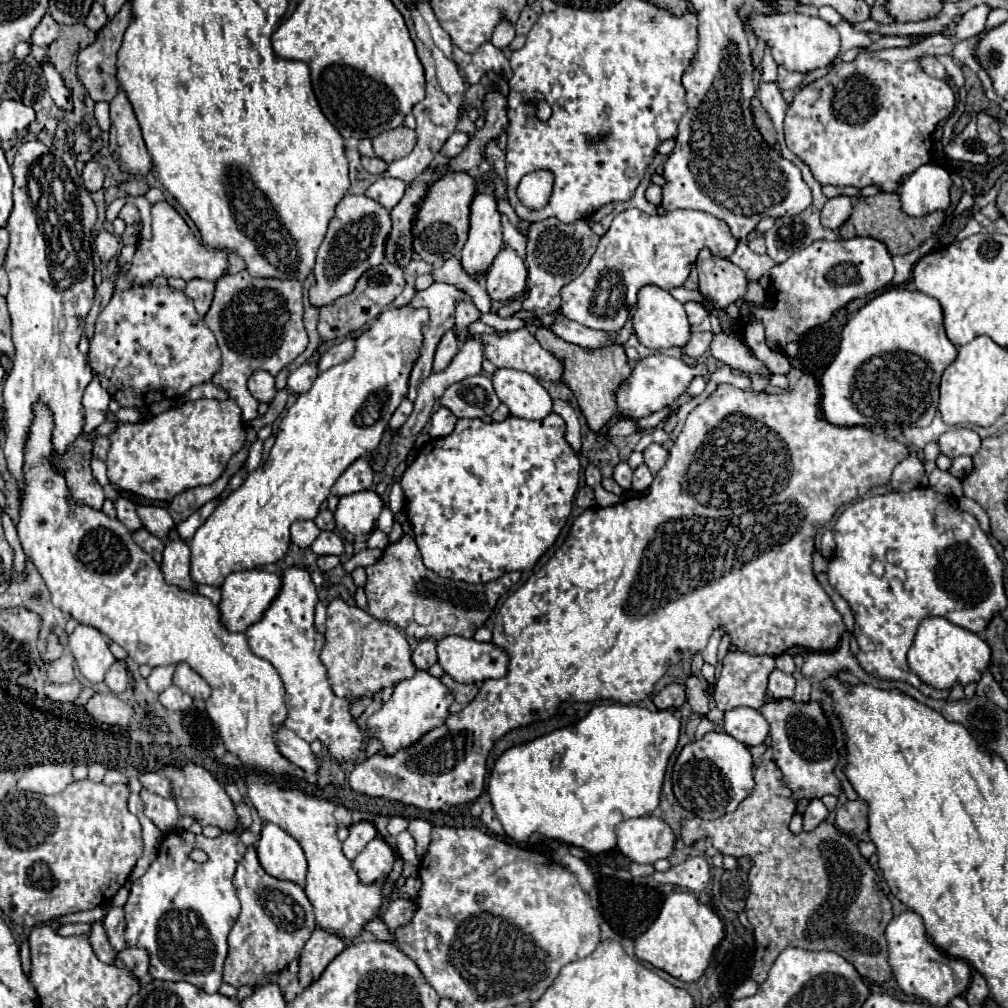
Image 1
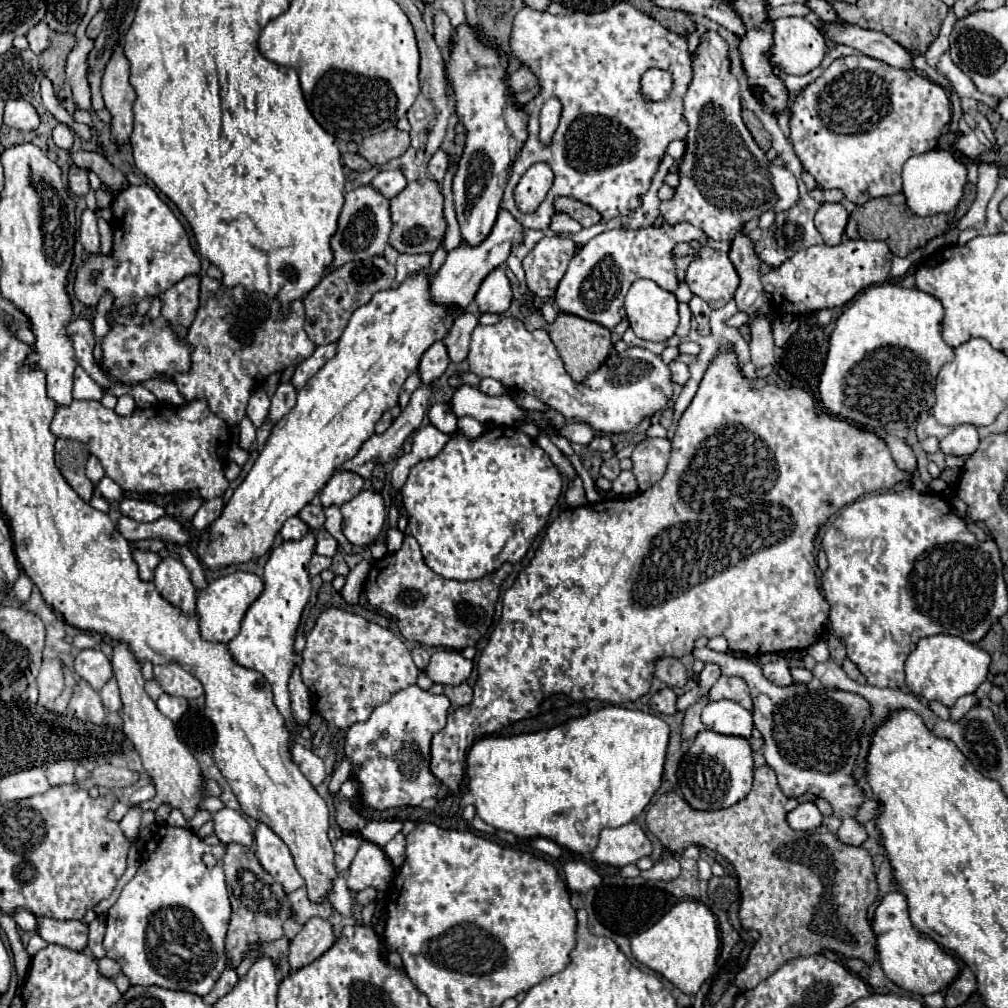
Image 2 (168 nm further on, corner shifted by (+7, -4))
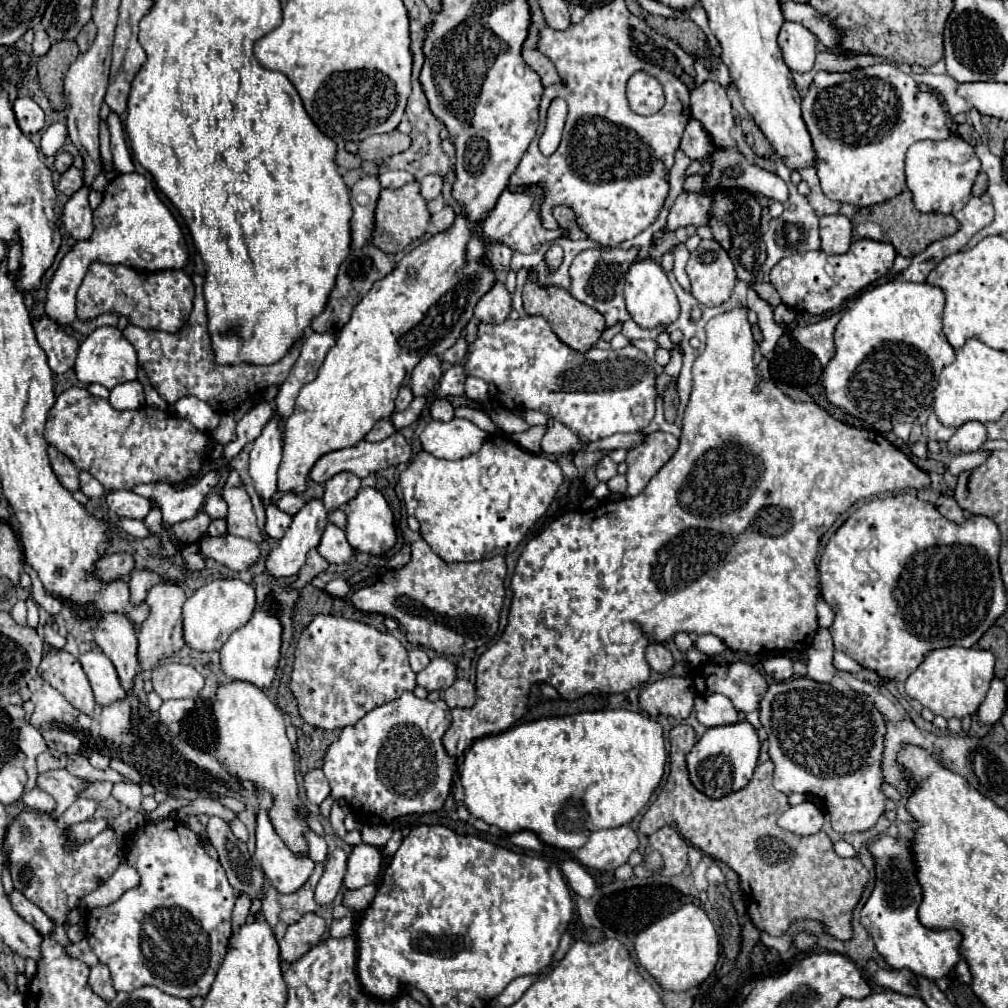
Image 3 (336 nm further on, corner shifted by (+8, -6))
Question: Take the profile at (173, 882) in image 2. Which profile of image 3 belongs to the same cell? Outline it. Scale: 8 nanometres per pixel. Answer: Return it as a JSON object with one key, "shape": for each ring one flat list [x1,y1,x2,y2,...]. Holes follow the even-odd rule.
{"shape":[[165,818,163,822,157,822,157,824,147,822,143,828,137,828,133,834,127,836,125,854,127,854,127,858,123,858,123,864,131,864,139,872,141,884,139,884,137,890,127,890,117,902,107,904,107,906,99,906,99,908,93,908,93,910,87,912,87,916,85,916,85,938,91,946,91,950,95,952,99,962,109,968,113,988,117,992,133,992,141,986,157,986,165,994,171,994,171,996,177,996,177,998,187,998,189,1000,193,996,205,996,207,990,211,988,211,982,215,980,215,974,217,974,221,962,223,962,223,954,225,954,225,948,227,948,227,938,231,934,231,912,233,912,233,904,235,904,235,890,229,884,223,866,217,860,213,860,205,854,197,834,193,830,189,830,187,824,181,822,179,818]]}

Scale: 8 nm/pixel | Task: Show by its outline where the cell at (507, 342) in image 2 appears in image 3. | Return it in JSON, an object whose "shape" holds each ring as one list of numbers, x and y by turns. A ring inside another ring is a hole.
{"shape":[[543,316,507,318,501,324,479,324,477,340,469,346,469,356,465,360,465,374,487,382,489,402,493,406,499,404,505,410,539,410,547,418,565,424,583,444,607,438,615,432,639,432,649,426,655,416,655,372,639,348,633,344,621,350,601,350,593,346,587,352,577,352,559,340]]}

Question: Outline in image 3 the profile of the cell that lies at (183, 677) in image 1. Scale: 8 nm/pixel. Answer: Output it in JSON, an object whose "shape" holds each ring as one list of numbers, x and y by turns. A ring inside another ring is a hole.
{"shape":[[161,664,151,674,153,690,161,700,197,698,203,688,203,676,187,664]]}

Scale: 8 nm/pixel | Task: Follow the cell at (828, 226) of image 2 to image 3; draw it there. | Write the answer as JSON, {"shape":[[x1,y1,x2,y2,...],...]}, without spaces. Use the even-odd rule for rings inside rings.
{"shape":[[835,214,821,218,821,250,827,254,845,254,851,246,853,226,849,218]]}

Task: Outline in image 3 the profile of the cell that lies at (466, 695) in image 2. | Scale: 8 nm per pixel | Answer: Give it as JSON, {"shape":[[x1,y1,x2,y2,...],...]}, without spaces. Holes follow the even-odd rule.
{"shape":[[457,678,447,690,441,692,441,698,449,708,471,708,475,704,475,696,475,686,465,678]]}

